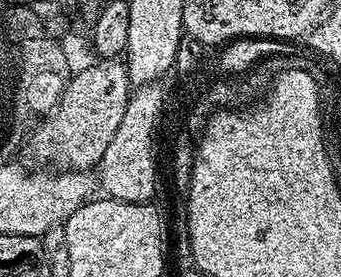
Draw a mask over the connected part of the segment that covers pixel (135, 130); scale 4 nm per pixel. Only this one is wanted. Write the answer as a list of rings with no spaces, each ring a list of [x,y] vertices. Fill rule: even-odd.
[[[150,82],[148,86],[138,87],[127,99],[125,116],[105,156],[101,156],[97,167],[97,182],[103,185],[102,193],[108,198],[126,202],[151,202],[155,194],[155,125],[163,110],[163,90],[160,83]]]

